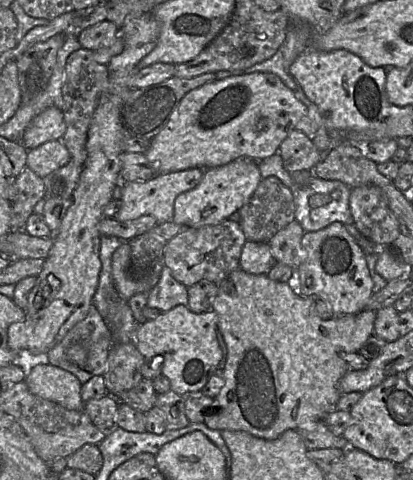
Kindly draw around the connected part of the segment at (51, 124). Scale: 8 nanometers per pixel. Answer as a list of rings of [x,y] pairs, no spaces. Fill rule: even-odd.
[[[52,106],[32,120],[24,132],[22,144],[27,150],[31,150],[48,141],[62,140],[65,131],[63,111]]]

